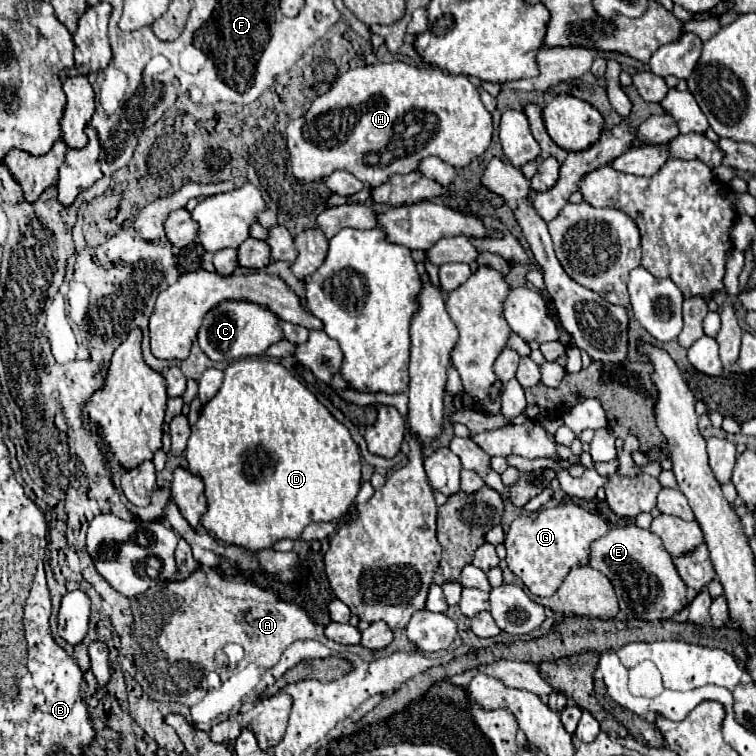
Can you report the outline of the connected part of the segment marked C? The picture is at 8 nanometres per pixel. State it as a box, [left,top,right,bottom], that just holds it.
[197,302,283,360]

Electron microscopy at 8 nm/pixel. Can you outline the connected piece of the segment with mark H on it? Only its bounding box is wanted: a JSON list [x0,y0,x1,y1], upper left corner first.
[287,60,493,186]

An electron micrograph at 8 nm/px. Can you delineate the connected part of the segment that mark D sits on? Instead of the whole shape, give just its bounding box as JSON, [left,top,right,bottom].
[185,360,361,552]

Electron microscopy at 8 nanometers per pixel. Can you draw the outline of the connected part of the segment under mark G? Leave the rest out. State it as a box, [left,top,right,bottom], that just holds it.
[503,502,611,596]

